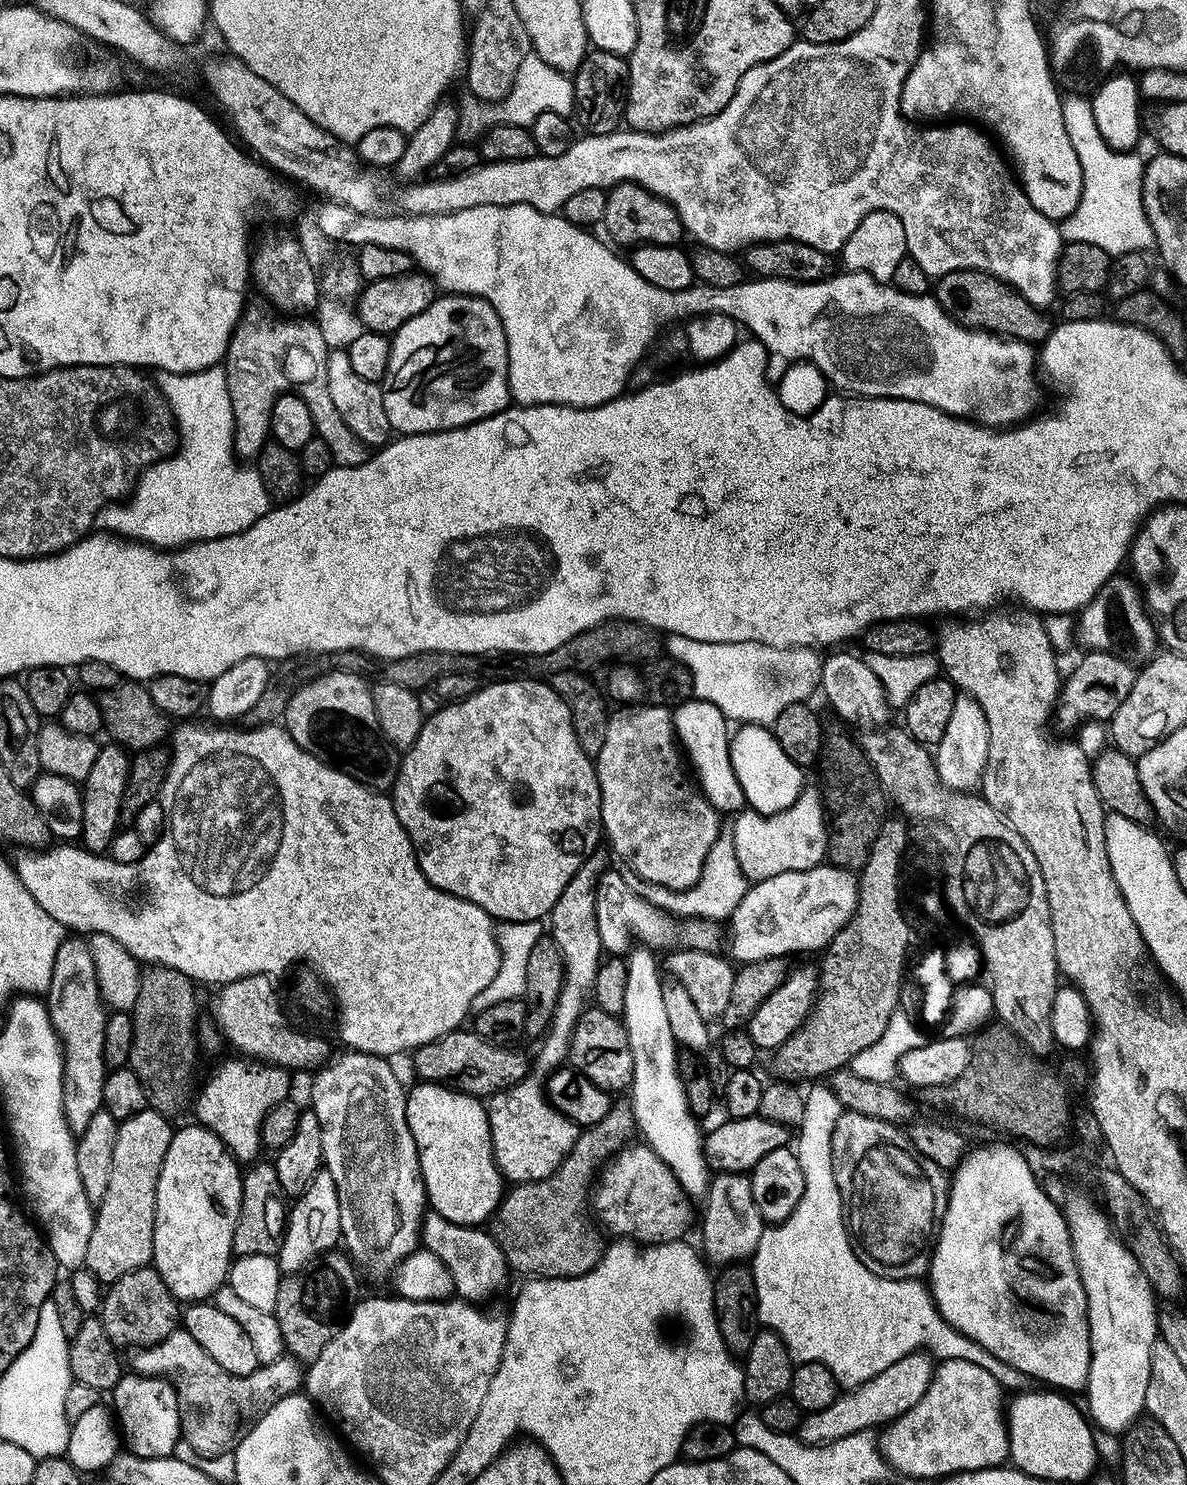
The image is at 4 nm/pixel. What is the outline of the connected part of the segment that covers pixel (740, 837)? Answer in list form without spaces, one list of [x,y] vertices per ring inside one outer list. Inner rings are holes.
[[[819,791],[801,792],[800,797],[786,811],[777,812],[775,816],[744,810],[735,820],[736,825],[730,830],[730,837],[741,870],[749,881],[768,879],[783,871],[804,871],[825,859],[829,829],[826,827],[825,803]]]

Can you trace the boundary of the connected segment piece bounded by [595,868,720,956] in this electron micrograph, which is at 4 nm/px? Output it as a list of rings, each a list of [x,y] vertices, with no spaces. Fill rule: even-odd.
[[[613,868],[604,870],[597,881],[595,906],[597,908],[597,928],[603,949],[611,955],[620,956],[624,953],[624,940],[628,935],[640,940],[647,949],[670,948],[676,940],[681,949],[697,952],[711,952],[719,949],[720,926],[711,919],[689,917],[677,920],[664,909],[644,899],[630,886],[627,880]]]

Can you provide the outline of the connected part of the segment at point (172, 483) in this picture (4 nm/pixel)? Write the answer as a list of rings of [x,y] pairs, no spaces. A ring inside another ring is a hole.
[[[213,366],[203,372],[177,374],[160,372],[158,383],[161,392],[172,408],[172,416],[176,419],[178,429],[178,447],[175,453],[166,460],[151,464],[136,487],[123,502],[108,505],[96,515],[96,524],[101,529],[124,538],[139,538],[151,542],[164,550],[175,550],[199,540],[221,540],[223,536],[233,536],[236,532],[244,532],[258,518],[262,518],[270,510],[270,497],[264,489],[259,471],[252,466],[239,468],[234,455],[234,437],[236,434],[236,418],[232,413],[232,398],[228,389],[227,371],[223,367]]]

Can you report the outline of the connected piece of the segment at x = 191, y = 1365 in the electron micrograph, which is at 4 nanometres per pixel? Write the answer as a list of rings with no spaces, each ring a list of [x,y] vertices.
[[[182,1328],[171,1329],[160,1341],[137,1352],[132,1360],[133,1373],[143,1378],[167,1378],[172,1382],[177,1395],[174,1410],[180,1422],[179,1435],[183,1443],[186,1442],[202,1458],[218,1458],[233,1451],[233,1444],[227,1442],[227,1434],[235,1428],[236,1416],[255,1421],[297,1388],[299,1391],[302,1384],[301,1365],[289,1354],[279,1355],[272,1363],[249,1373],[237,1374],[218,1363],[194,1332]]]

